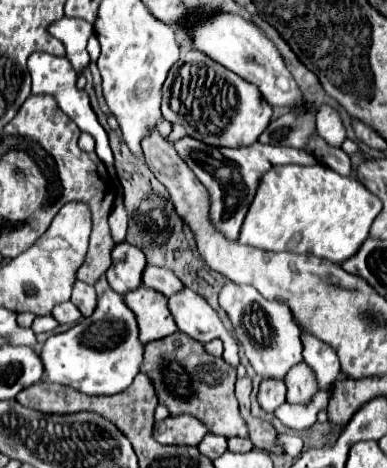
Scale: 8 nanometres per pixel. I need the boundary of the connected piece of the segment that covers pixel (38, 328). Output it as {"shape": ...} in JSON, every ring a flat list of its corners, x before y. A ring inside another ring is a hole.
{"shape":[[49,314,49,316,35,316,33,320,33,332,41,334,41,332,51,332,53,328,57,328,57,320]]}

